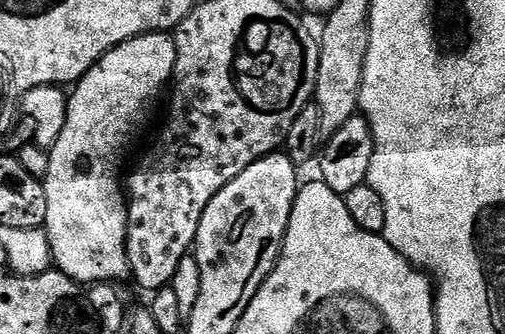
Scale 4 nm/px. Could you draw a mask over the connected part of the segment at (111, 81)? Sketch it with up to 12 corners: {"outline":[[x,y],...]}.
{"outline":[[137,34],[68,94],[52,145],[52,260],[75,282],[128,264],[124,153],[176,67]]}

